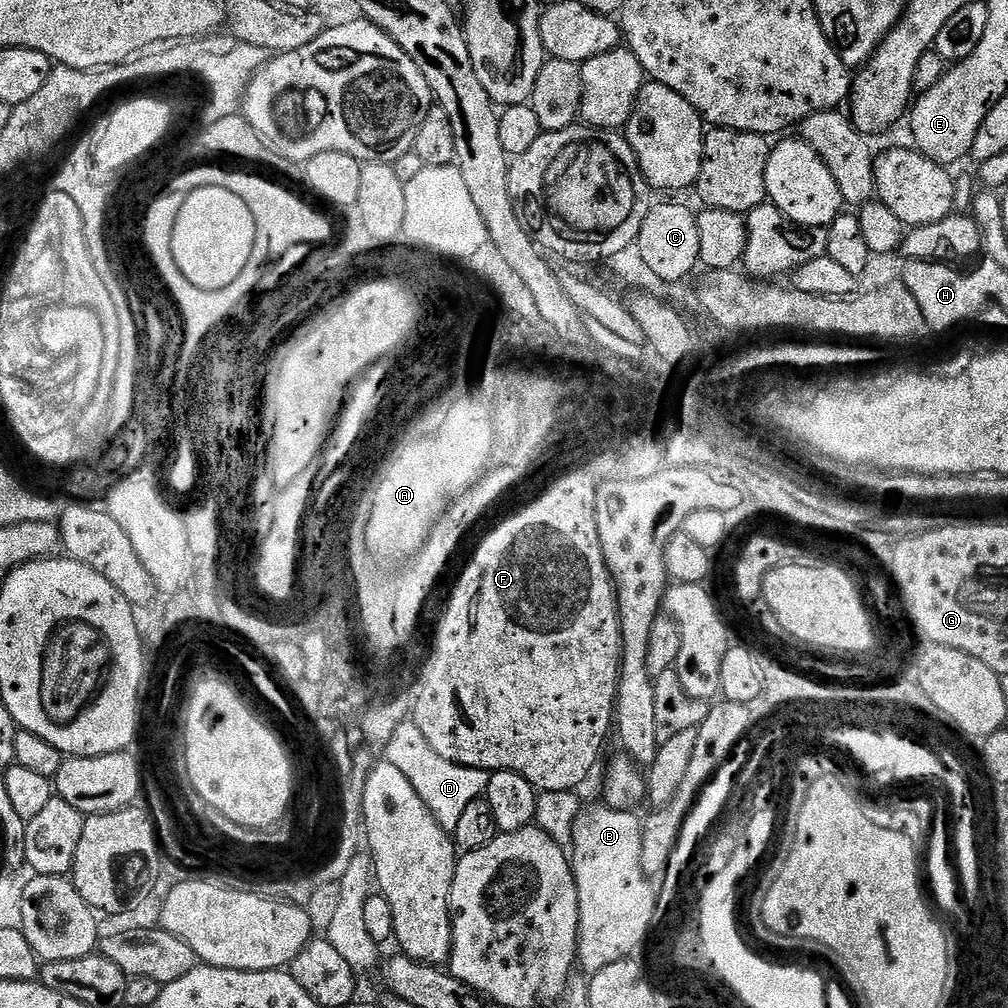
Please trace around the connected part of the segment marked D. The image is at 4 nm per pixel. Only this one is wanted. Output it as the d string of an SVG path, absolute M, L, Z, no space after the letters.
M405 722L394 731L394 736L390 738L386 749L386 760L396 769L402 770L406 778L410 778L410 786L418 790L418 798L422 798L430 814L434 814L435 820L449 834L455 833L466 806L481 799L488 791L489 773L483 772L480 768L462 766L442 758L442 754L438 754L434 746L426 742L422 730L418 730L414 722Z

